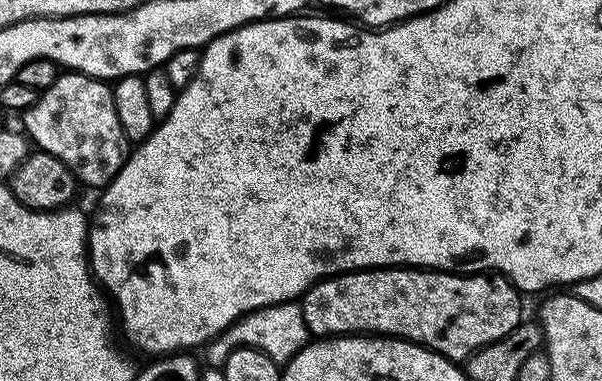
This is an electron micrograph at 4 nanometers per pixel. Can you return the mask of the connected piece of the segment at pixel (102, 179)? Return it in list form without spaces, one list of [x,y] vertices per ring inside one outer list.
[[[78,72],[61,74],[40,101],[22,115],[23,130],[43,153],[57,158],[75,175],[79,184],[97,191],[108,187],[121,173],[130,149],[114,103],[115,90],[107,83]]]

